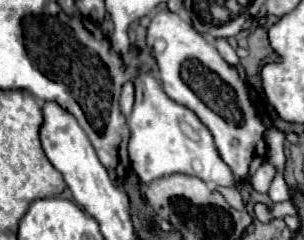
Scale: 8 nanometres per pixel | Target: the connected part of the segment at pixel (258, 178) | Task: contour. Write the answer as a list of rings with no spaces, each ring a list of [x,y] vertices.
[[[265,162],[265,164],[253,174],[251,186],[253,186],[257,192],[267,192],[269,186],[271,186],[271,182],[273,182],[273,178],[275,178],[275,174],[277,174],[275,166],[269,164],[269,162]]]

